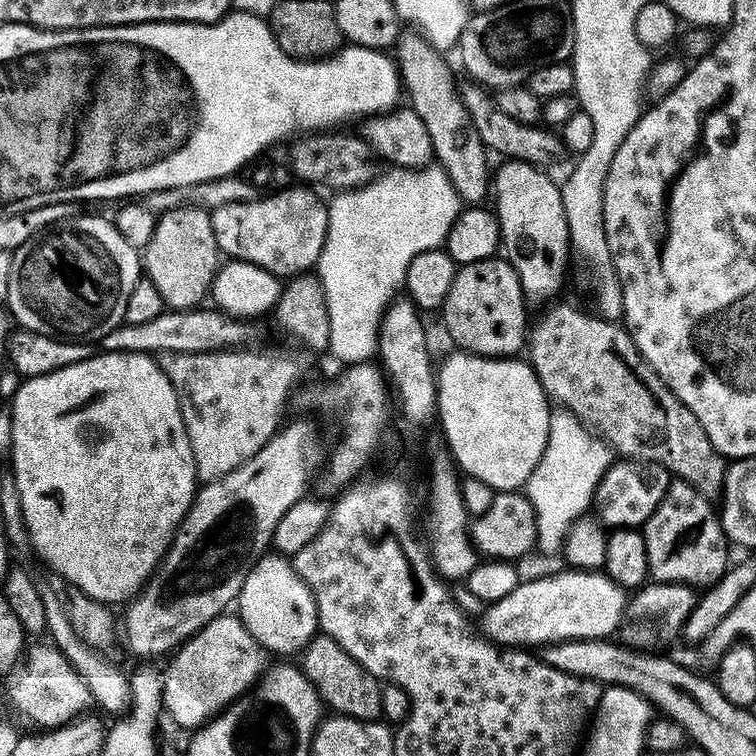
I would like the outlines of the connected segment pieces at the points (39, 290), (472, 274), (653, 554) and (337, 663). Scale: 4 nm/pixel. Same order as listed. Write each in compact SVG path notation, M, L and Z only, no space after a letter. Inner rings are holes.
M73 214L67 220L59 220L52 227L44 229L42 232L36 232L34 238L30 238L30 242L22 242L22 246L18 246L15 252L11 253L8 264L8 305L7 311L10 313L11 319L16 320L21 329L34 332L38 336L52 336L55 340L75 340L77 342L88 342L93 338L91 336L108 336L116 327L124 324L124 315L126 314L126 298L130 298L130 290L134 290L134 286L142 278L142 256L134 246L130 246L130 242L126 242L126 238L122 238L122 234L116 229L115 223L111 219L108 220L104 216L79 216Z
M500 259L459 265L442 305L449 338L457 349L474 356L515 357L525 351L530 335L525 281L520 281L521 273L511 259Z
M673 479L665 496L642 527L648 575L662 583L712 586L729 567L730 543L723 532L713 501L682 479Z
M325 634L314 636L300 659L302 659L300 662L301 671L315 685L321 701L327 707L329 704L335 713L369 722L377 721L380 718L382 698L379 679L352 659L337 640Z

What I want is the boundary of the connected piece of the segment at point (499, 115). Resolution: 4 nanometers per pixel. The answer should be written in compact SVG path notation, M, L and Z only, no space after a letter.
M475 82L467 83L459 85L459 98L465 104L472 119L473 128L478 132L478 137L481 138L489 153L497 152L500 158L521 160L524 163L535 164L543 170L551 169L551 164L560 164L564 159L569 159L568 145L555 131L549 130L539 123L523 124L515 118L510 118L509 115L502 112L497 101L481 85Z

